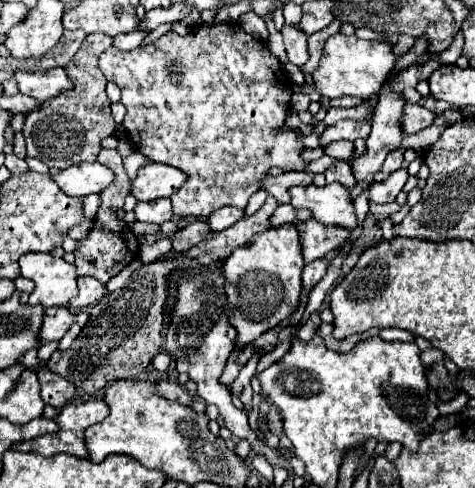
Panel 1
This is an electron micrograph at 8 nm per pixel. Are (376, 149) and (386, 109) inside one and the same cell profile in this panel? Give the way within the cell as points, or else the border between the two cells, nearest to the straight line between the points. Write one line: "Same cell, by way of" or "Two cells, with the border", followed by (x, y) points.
Same cell, by way of (378, 129)

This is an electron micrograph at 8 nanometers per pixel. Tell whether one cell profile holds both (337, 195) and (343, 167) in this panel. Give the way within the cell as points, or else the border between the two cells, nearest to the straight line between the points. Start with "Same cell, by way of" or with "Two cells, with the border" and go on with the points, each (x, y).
Two cells, with the border (312, 183), (315, 184), (315, 186), (321, 187), (326, 186), (327, 184), (338, 182), (341, 186), (346, 186), (348, 189), (350, 189)

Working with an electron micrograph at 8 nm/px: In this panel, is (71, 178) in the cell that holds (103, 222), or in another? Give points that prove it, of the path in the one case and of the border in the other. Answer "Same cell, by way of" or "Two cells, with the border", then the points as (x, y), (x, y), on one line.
Two cells, with the border (97, 161), (100, 165), (110, 168), (114, 174), (114, 182), (111, 182), (110, 186), (101, 190), (99, 195)

